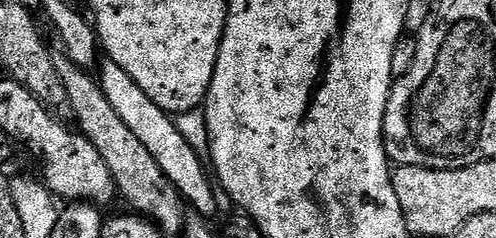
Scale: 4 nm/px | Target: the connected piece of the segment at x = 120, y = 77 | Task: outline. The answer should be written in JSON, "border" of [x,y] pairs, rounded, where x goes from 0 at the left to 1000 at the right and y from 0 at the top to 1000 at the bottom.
{"border":[[[214,248],[204,273],[202,353],[218,433],[226,433],[226,450],[232,454],[234,483],[242,483],[242,500],[258,517],[258,550],[266,550],[266,567],[274,567],[274,584],[282,584],[282,601],[298,618],[298,639],[306,647],[306,668],[315,668],[315,685],[323,685],[331,735],[339,735],[339,752],[347,752],[351,782],[367,807],[367,840],[381,853],[407,912],[427,916],[429,895],[442,891],[442,874],[440,840],[431,828],[433,782],[427,773],[425,731],[395,651],[395,634],[387,634],[379,584],[363,567],[357,504],[323,450],[315,450],[315,433],[306,433],[306,416],[298,416],[298,399],[282,382],[282,366],[264,332],[258,298],[250,298],[234,261]]]}

